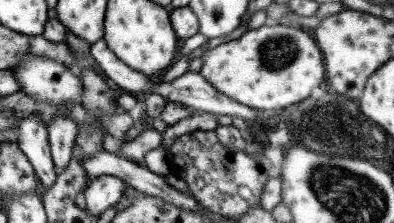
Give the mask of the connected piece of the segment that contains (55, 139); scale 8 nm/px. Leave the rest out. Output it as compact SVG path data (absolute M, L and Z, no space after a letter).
M53 116L53 121L48 125L49 151L56 172L68 165L76 132L74 123L65 116Z

